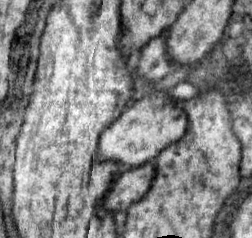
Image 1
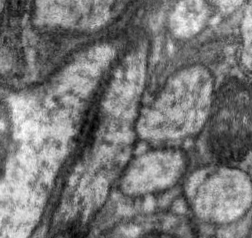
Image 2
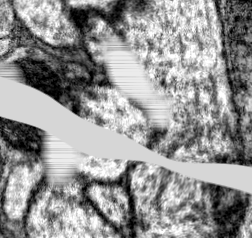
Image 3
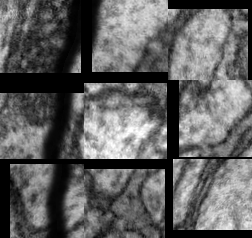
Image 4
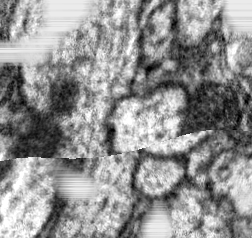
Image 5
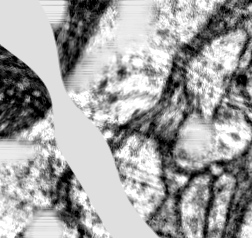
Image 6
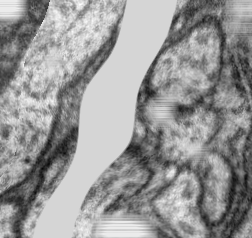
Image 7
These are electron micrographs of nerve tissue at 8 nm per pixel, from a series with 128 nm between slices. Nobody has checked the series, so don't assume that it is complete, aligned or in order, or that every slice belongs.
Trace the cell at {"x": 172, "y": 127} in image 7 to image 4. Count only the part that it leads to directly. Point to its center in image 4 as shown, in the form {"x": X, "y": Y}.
{"x": 203, "y": 116}

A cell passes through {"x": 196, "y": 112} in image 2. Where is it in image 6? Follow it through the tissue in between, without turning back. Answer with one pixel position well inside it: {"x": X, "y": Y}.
{"x": 204, "y": 82}

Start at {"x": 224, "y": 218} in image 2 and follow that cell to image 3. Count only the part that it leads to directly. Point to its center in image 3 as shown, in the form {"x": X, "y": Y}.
{"x": 23, "y": 182}

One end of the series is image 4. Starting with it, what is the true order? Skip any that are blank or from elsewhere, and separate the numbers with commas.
4, 6, 7, 2, 5, 3, 1

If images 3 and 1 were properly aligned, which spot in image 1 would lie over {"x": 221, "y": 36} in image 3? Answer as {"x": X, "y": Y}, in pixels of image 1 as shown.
{"x": 34, "y": 56}

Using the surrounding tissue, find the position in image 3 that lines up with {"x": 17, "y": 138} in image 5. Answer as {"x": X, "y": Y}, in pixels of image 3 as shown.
{"x": 220, "y": 123}

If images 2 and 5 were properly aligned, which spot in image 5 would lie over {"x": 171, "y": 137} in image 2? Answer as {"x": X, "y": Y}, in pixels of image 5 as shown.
{"x": 149, "y": 136}

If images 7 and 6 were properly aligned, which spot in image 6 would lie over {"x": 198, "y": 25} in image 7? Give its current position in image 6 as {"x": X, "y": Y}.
{"x": 208, "y": 46}

